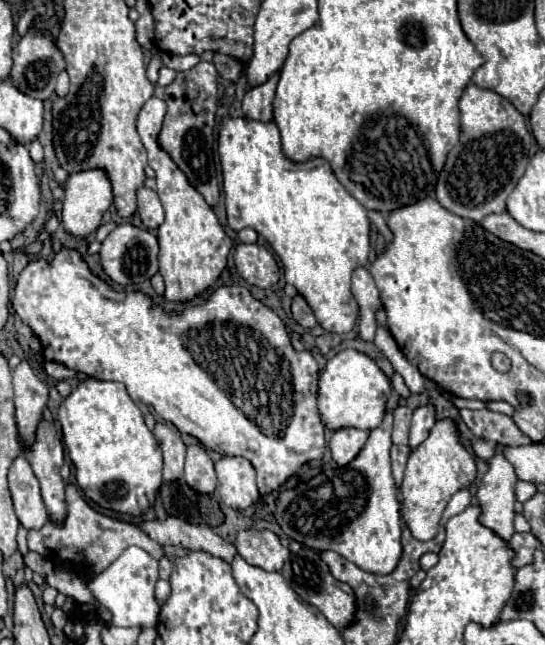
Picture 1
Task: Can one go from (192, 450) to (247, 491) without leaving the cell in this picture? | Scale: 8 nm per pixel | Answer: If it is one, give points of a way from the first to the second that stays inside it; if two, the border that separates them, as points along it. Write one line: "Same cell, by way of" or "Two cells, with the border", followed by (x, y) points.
Two cells, with the border (214, 464), (218, 481), (218, 483), (216, 484), (216, 493)

